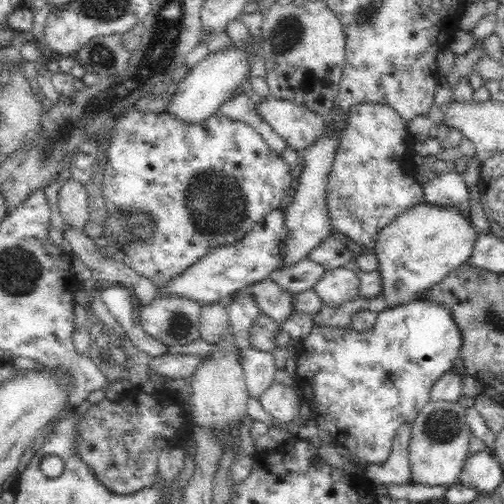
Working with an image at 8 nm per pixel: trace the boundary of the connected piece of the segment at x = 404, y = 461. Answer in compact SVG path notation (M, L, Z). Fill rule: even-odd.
M404 421L397 429L390 458L382 464L368 466L364 479L372 487L379 484L410 483L409 440L412 435L412 421Z

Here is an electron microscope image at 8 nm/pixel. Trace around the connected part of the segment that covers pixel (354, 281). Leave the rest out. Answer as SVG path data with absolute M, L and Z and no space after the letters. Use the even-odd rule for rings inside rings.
M336 267L328 270L313 288L322 297L324 305L341 305L344 301L360 297L358 272Z

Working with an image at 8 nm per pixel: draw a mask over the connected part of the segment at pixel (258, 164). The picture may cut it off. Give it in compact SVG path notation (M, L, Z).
M130 108L122 116L116 118L116 122L110 127L107 134L107 145L103 148L103 158L105 158L105 168L102 173L103 177L103 197L108 208L122 209L122 211L148 211L154 219L156 219L156 234L150 242L146 244L133 243L128 246L128 250L124 256L119 259L124 261L126 265L134 268L138 273L152 279L152 282L163 285L168 279L174 275L180 274L187 266L194 264L202 255L209 250L224 243L236 242L242 238L249 230L258 224L266 214L270 214L273 209L279 208L282 200L286 198L286 192L292 184L292 177L289 174L290 167L280 154L276 154L269 149L269 146L263 141L254 129L250 129L242 123L231 122L224 115L218 114L208 118L208 121L199 123L198 125L184 125L174 121L171 116L167 116L164 112L155 113L154 111L141 111L136 108Z

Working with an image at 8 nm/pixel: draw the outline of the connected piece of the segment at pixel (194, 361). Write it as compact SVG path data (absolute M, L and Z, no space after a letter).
M178 354L177 356L163 355L152 358L148 362L148 370L166 380L177 380L177 378L188 379L194 374L196 366L200 364L202 356Z

